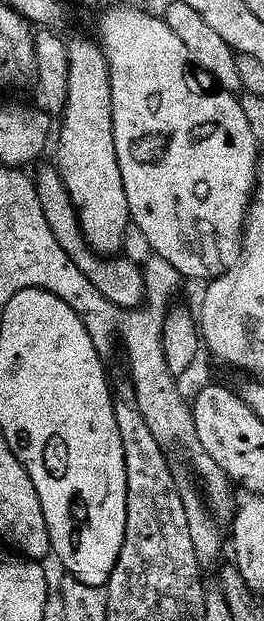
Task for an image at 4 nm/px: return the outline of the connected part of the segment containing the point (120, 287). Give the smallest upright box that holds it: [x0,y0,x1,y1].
[33,164,143,310]

